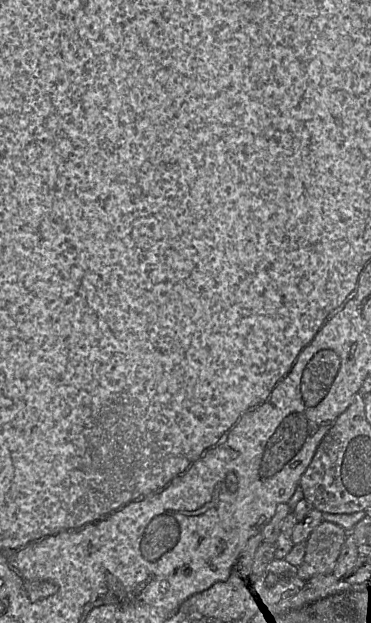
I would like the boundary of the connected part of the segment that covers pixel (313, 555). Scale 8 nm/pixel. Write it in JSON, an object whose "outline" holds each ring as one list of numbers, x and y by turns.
{"outline":[[324,521,310,535,299,576,310,578,319,574,332,574,349,532,333,522]]}

